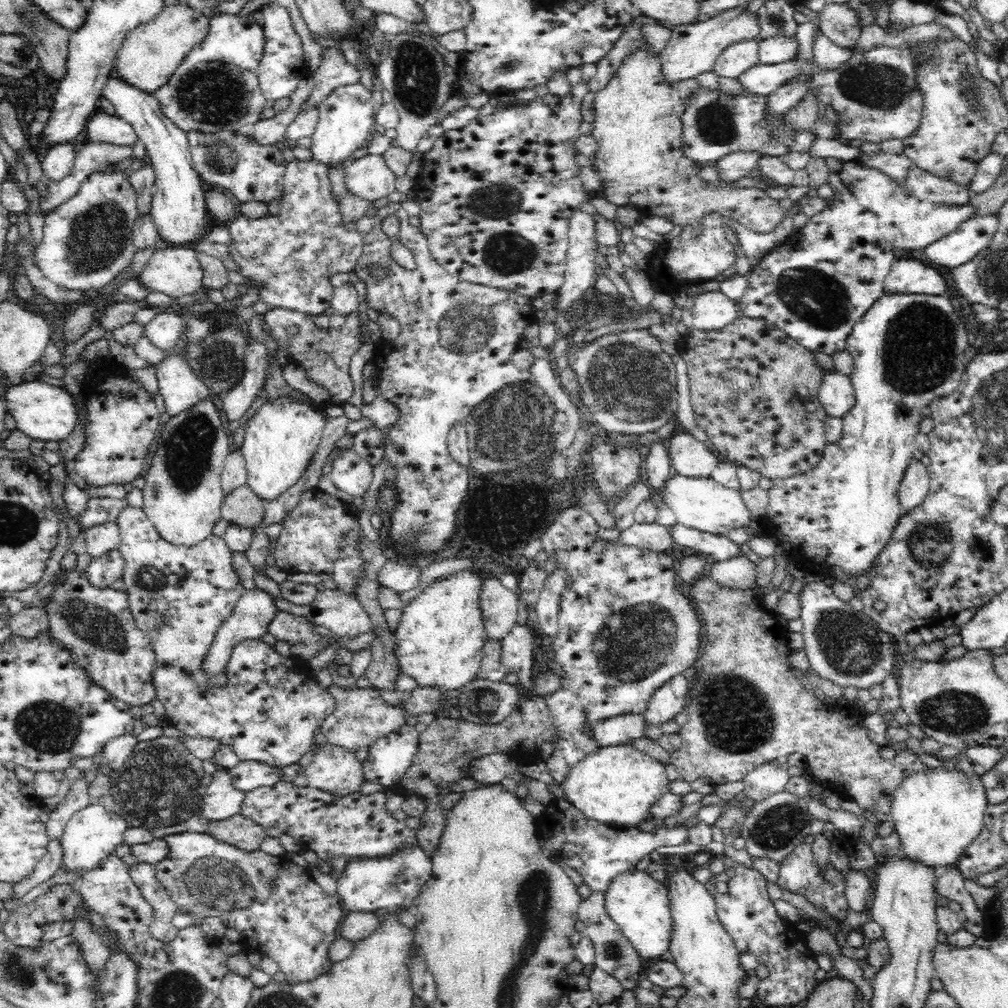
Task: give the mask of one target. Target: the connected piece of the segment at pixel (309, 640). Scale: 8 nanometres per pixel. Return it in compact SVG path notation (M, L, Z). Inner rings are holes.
M278 611L274 616L274 620L268 626L268 633L274 636L276 641L288 642L290 645L312 645L323 638L322 634L314 632L313 624L305 616L282 611Z

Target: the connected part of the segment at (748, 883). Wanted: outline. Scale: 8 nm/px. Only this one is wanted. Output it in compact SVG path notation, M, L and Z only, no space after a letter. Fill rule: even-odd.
M737 864L712 875L705 887L716 900L716 910L719 921L732 937L740 954L753 952L759 963L766 965L769 976L762 979L757 990L757 997L766 1006L796 1006L802 1005L818 986L814 972L819 966L816 954L806 945L806 936L800 933L786 920L776 913L773 900L766 891L766 879L752 867ZM724 881L728 891L720 894L715 884Z

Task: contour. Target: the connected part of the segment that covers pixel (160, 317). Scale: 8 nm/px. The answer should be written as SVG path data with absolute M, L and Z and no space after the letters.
M175 307L158 310L155 317L144 327L143 335L156 348L170 351L185 329L186 320L186 317Z

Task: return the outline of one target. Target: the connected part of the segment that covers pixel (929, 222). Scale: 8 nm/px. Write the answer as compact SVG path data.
M856 161L843 163L843 168L838 174L844 185L858 199L858 203L878 216L879 225L887 240L890 241L894 252L901 248L906 250L907 255L918 255L922 249L957 230L965 221L975 216L975 207L970 203L962 204L962 206L923 203L918 197L911 196L909 192L895 184L888 174L863 166Z

